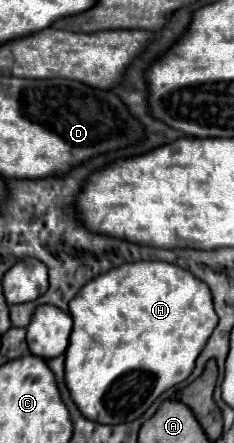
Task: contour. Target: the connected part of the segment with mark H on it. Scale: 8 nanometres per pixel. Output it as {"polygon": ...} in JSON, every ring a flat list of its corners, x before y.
{"polygon":[[132,262,96,276,70,302,74,328,64,378,78,410,92,422,136,420,170,386,186,380,218,324,208,286,168,262]]}

